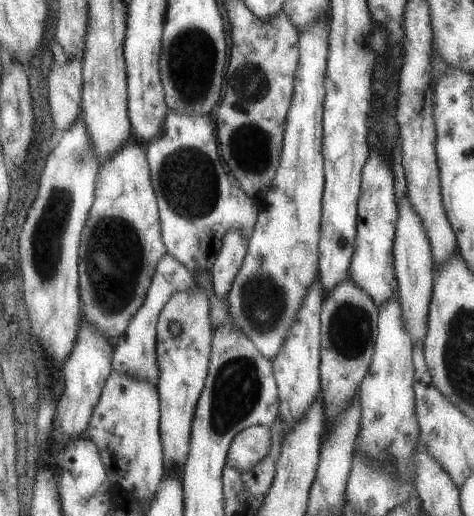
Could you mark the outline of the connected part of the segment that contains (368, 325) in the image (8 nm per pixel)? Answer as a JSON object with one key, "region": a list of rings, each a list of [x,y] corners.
{"region":[[[351,281],[337,283],[320,306],[320,347],[318,377],[325,424],[348,405],[365,376],[377,334],[378,308]]]}

